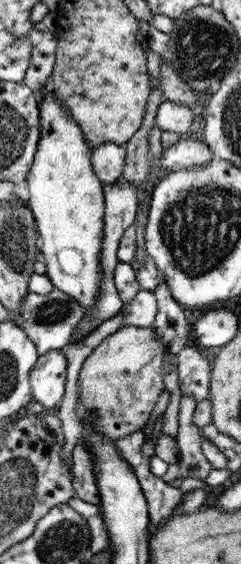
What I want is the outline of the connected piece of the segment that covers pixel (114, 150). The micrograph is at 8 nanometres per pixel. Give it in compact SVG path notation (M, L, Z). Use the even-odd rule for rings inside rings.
M108 142L96 146L91 155L95 176L104 184L118 181L123 172L125 157L124 145Z

